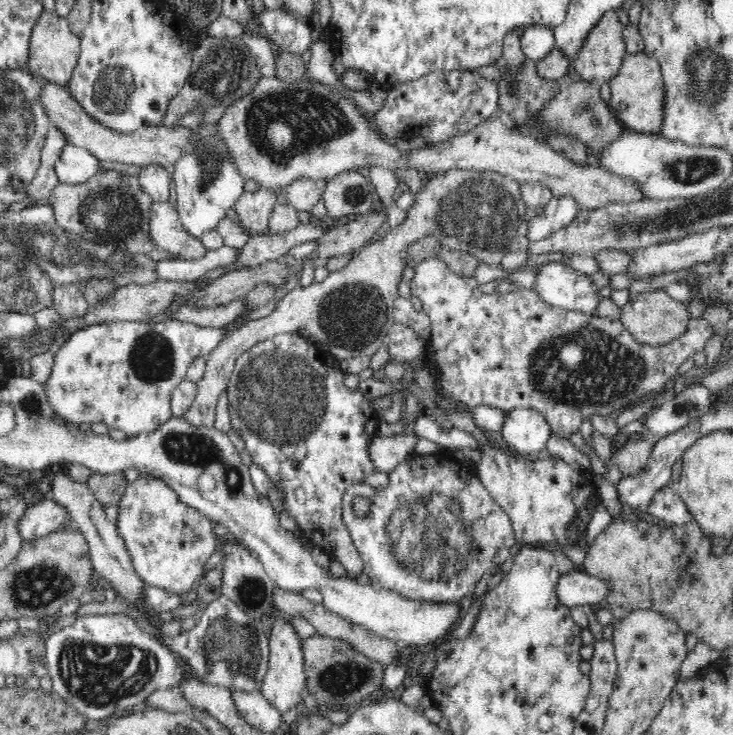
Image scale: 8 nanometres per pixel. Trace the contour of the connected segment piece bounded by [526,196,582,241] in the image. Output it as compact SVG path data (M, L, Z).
M552 197L543 207L541 215L534 217L528 224L526 237L528 240L542 240L554 234L564 226L568 226L574 216L582 210L572 197Z

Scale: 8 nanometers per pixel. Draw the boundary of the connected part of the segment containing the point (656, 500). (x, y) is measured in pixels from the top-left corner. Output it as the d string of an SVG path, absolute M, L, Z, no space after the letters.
M666 484L657 494L654 494L652 502L648 504L647 514L652 519L664 521L668 525L683 525L687 522L694 521L692 513L671 487Z

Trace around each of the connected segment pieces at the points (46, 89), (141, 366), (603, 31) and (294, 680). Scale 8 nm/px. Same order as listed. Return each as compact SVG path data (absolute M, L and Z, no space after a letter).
M42 81L40 99L41 105L45 107L45 113L49 115L49 121L63 132L67 144L89 150L100 162L114 161L139 167L160 165L170 168L179 160L180 155L183 154L182 150L196 150L196 145L190 145L190 138L194 138L194 129L160 125L121 133L102 125L90 116L76 99L72 99L68 91L50 81Z
M157 318L158 324L138 324L138 320L126 320L126 322L112 322L112 324L100 324L94 323L81 328L72 333L72 336L67 334L66 340L62 342L62 348L56 350L56 358L53 358L54 365L52 366L52 376L50 376L45 392L48 401L50 402L51 409L54 409L54 413L59 418L62 418L64 422L69 425L80 424L94 424L102 422L108 425L108 428L118 429L125 432L128 437L134 437L141 433L151 433L158 430L164 423L169 422L173 418L171 408L172 392L186 379L188 368L191 366L194 360L199 357L207 357L212 350L215 350L216 346L221 340L224 340L227 336L224 333L224 329L196 326L194 323L186 321L177 321L176 319L163 320Z
M613 9L606 12L592 31L586 34L572 62L583 80L602 83L618 74L622 58L628 53L622 34L624 30L625 26Z
M276 616L272 625L272 634L269 637L270 654L266 676L260 682L261 693L270 704L281 713L300 704L304 699L305 688L305 662L302 652L302 639L298 637L291 623L280 616Z

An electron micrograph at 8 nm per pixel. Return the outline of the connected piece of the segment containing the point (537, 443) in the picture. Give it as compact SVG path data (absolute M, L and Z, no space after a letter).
M526 408L508 412L501 432L506 445L519 454L542 451L552 436L544 415Z

